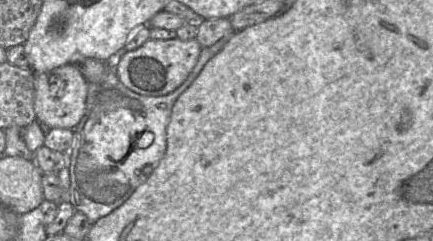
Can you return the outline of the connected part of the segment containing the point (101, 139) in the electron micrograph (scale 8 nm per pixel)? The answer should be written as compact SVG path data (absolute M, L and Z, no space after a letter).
M114 63L107 64L103 80L88 83L85 113L73 129L68 167L71 183L65 200L72 204L76 212L86 215L91 225L121 206L163 158L167 146L166 129L172 107L183 91L184 85L162 96L138 94L121 83Z

